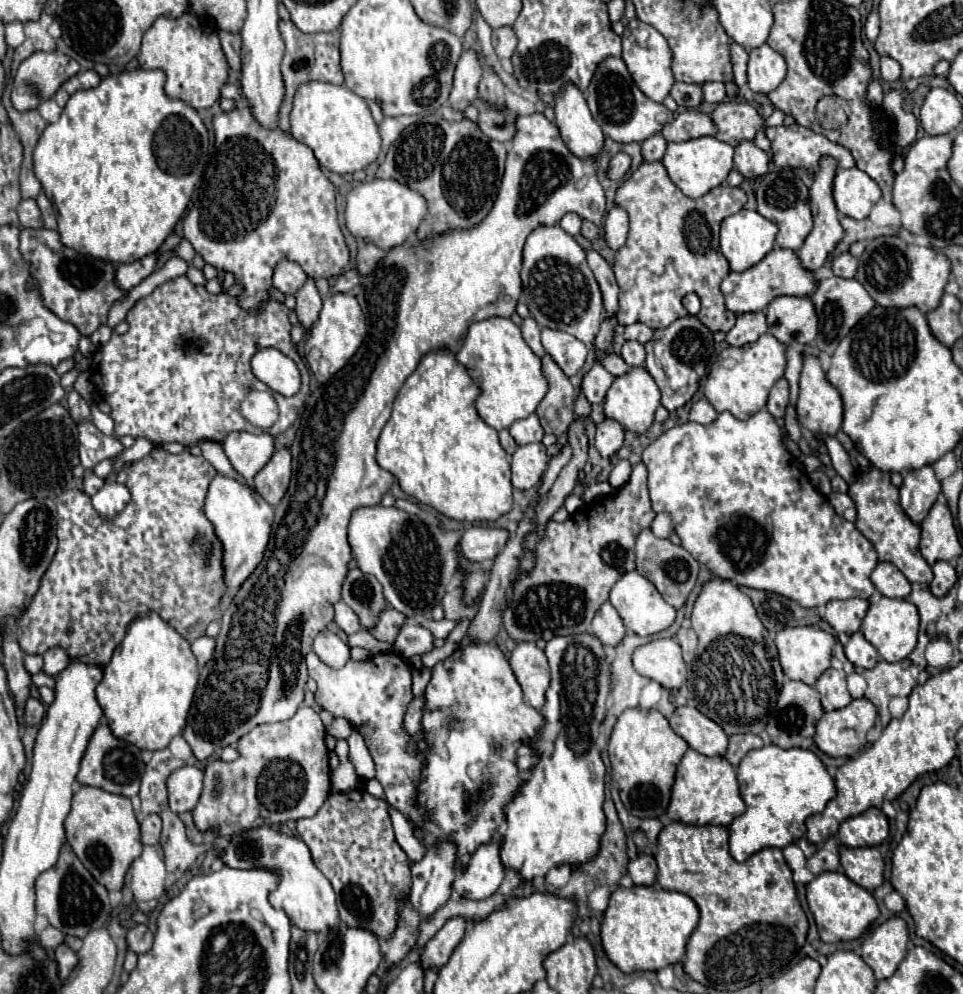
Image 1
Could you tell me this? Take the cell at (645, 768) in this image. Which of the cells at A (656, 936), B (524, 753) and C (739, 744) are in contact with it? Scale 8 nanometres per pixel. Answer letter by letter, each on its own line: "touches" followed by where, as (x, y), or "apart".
A: apart
B: apart
C: apart

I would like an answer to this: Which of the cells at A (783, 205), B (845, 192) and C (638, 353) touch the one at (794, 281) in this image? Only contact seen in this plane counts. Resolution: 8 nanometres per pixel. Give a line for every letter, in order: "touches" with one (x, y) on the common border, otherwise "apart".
A: touches (785, 248)
B: apart
C: apart

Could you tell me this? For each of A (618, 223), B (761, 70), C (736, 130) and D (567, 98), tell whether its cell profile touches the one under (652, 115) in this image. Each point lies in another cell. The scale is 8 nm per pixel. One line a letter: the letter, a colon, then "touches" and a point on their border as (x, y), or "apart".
A: apart
B: apart
C: apart
D: touches (593, 116)

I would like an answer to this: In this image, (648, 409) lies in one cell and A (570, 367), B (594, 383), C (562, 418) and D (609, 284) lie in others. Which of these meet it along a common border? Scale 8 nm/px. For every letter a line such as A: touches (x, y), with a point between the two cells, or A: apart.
A: apart
B: touches (608, 388)
C: apart
D: apart

